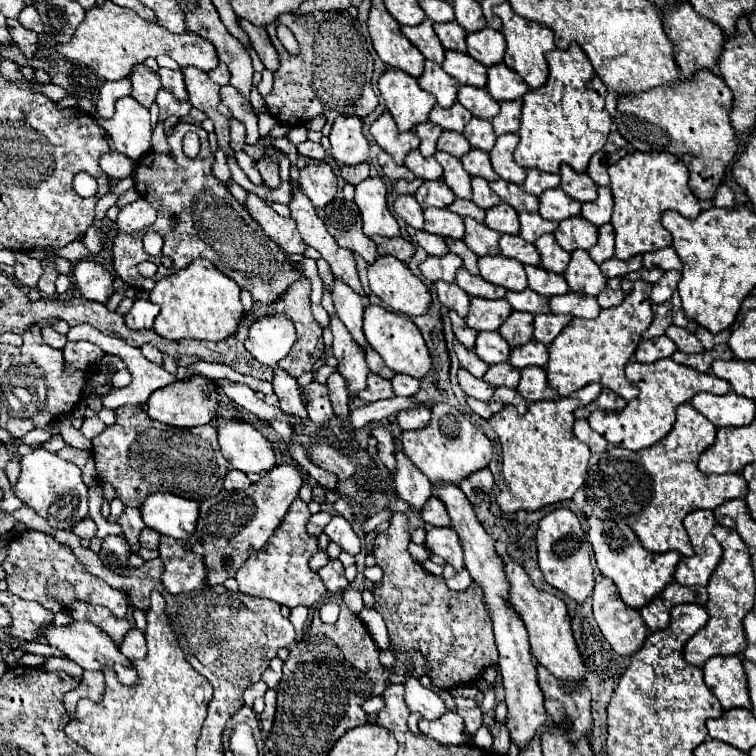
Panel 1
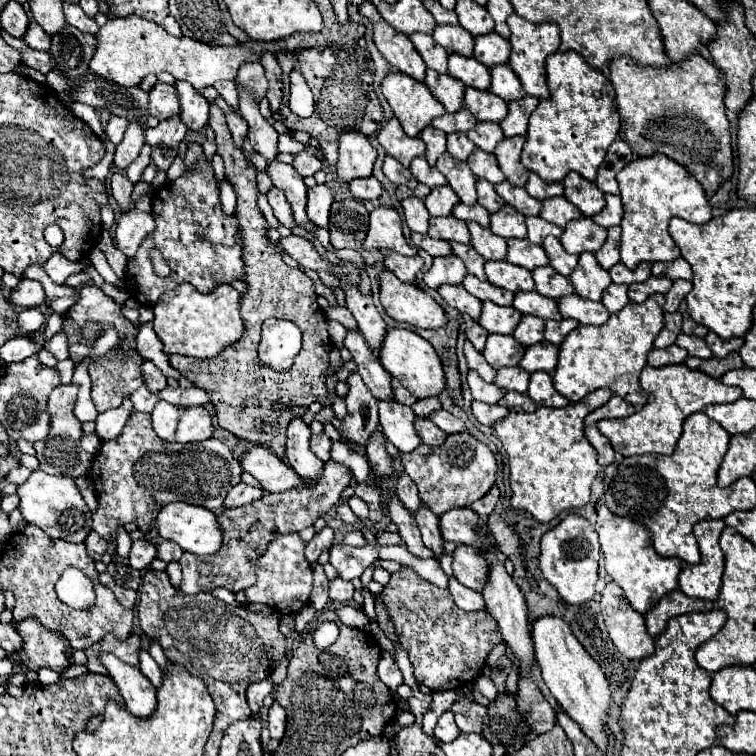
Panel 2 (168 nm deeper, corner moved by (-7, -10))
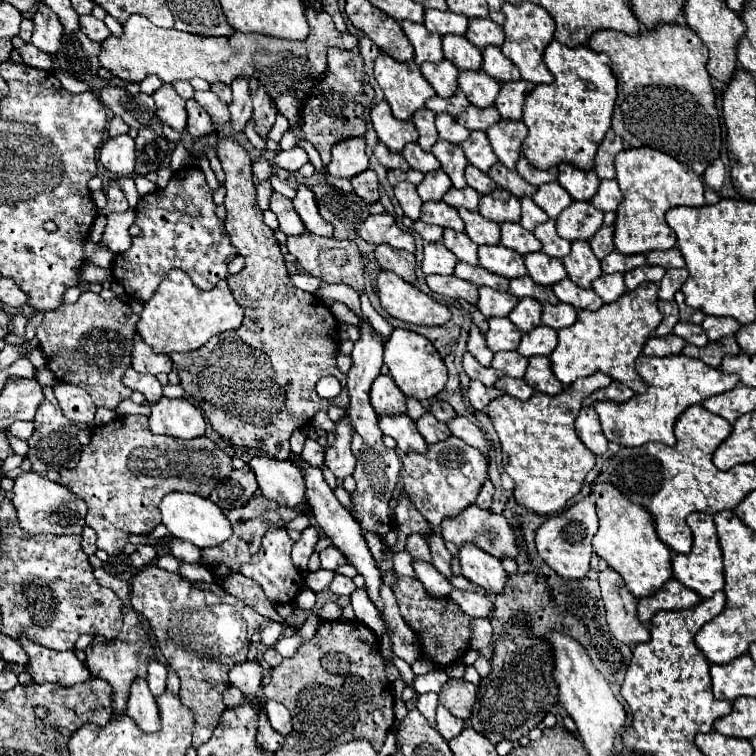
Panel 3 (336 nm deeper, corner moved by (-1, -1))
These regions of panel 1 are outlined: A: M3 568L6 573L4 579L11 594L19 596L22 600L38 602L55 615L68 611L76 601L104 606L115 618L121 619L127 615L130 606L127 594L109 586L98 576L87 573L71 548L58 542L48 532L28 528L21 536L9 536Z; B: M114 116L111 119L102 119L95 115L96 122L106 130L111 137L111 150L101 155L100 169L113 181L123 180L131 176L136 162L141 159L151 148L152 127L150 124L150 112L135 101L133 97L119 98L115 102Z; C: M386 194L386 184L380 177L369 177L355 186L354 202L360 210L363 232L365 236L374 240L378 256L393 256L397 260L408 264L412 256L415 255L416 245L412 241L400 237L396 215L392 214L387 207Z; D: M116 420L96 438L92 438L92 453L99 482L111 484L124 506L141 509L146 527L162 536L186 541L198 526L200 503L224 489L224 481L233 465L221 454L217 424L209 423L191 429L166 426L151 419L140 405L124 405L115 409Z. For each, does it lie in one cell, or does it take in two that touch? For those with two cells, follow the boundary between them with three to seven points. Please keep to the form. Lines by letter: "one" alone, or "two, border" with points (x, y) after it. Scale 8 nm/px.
A: one
B: two, border (111, 148), (127, 155), (135, 162)
C: two, border (371, 237), (375, 234), (392, 238), (395, 236), (399, 237)
D: two, border (199, 503), (175, 492), (156, 491), (142, 502), (140, 508)

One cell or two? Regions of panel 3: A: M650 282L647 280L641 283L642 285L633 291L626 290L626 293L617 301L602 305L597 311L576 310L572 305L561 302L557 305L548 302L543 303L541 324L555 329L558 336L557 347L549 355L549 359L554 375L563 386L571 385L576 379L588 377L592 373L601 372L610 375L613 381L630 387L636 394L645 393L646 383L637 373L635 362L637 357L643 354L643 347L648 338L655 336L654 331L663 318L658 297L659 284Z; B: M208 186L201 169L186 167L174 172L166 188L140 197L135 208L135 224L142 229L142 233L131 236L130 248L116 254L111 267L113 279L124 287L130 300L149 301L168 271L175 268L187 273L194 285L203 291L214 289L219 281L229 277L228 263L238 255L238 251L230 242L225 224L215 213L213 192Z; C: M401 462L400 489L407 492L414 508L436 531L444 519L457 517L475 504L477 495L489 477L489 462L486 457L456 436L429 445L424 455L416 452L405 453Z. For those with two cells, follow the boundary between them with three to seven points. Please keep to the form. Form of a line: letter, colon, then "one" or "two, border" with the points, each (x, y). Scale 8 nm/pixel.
A: two, border (579, 310), (575, 321), (557, 332)
B: one
C: one

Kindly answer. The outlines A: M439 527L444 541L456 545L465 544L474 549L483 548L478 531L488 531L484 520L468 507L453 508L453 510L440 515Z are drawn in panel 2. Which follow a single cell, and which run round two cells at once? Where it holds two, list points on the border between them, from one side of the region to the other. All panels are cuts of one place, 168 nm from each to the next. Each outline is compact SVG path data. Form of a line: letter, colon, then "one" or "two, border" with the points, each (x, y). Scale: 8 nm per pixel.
A: one

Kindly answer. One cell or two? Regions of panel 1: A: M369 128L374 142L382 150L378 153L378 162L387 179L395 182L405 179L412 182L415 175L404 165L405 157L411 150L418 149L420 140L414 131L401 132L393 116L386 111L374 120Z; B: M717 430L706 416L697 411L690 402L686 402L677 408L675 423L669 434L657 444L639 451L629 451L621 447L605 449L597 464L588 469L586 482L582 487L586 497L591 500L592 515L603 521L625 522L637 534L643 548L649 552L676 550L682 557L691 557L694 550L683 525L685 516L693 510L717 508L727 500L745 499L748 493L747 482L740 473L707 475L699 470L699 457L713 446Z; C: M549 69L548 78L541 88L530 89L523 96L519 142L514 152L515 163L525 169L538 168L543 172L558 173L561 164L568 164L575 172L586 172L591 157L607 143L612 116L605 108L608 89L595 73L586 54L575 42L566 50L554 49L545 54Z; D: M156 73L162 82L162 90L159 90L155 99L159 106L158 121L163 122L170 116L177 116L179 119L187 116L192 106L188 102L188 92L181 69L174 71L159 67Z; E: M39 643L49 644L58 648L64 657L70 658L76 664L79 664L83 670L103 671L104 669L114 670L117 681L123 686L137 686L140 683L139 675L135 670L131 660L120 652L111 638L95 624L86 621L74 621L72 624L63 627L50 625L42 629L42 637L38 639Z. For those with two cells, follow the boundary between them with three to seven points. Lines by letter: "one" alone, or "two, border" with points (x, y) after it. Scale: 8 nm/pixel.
A: two, border (382, 150), (386, 151), (397, 163), (403, 165)
B: one
C: one
D: two, border (162, 89), (165, 89), (177, 99), (187, 101)
E: one

